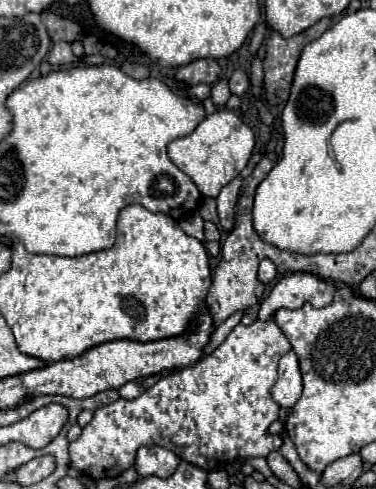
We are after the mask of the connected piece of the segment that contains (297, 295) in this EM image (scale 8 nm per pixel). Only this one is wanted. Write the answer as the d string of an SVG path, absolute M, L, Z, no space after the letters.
M292 273L278 279L270 295L262 301L258 319L268 321L276 309L298 309L304 303L320 309L332 303L336 285L312 275L312 273Z

